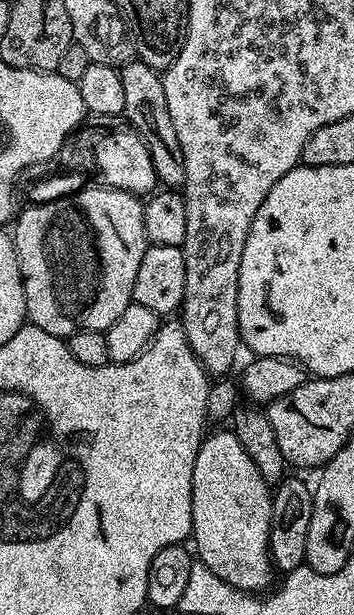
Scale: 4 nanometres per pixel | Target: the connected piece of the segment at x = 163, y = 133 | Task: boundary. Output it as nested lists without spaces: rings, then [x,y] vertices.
[[[132,59],[119,69],[121,87],[125,90],[125,107],[122,116],[141,135],[145,147],[149,147],[149,155],[153,159],[155,176],[164,186],[179,187],[187,180],[185,175],[185,159],[181,155],[181,143],[177,143],[177,131],[173,128],[173,119],[169,119],[169,102],[165,100],[165,87],[160,70],[149,67],[144,61]]]

